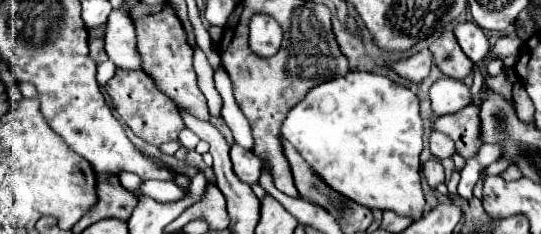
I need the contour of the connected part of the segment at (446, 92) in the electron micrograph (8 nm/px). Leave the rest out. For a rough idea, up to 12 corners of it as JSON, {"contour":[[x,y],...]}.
{"contour":[[455,78],[431,86],[437,116],[459,112],[471,104],[469,86]]}

